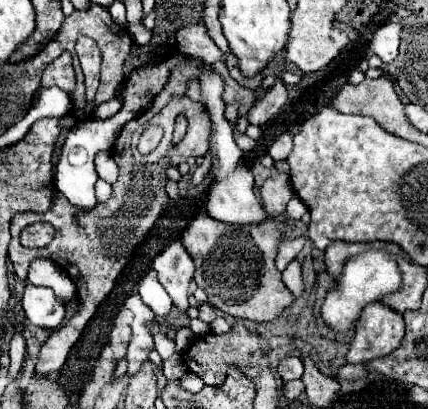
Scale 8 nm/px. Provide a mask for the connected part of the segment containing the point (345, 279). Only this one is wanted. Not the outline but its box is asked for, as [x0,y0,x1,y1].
[321,250,403,332]

